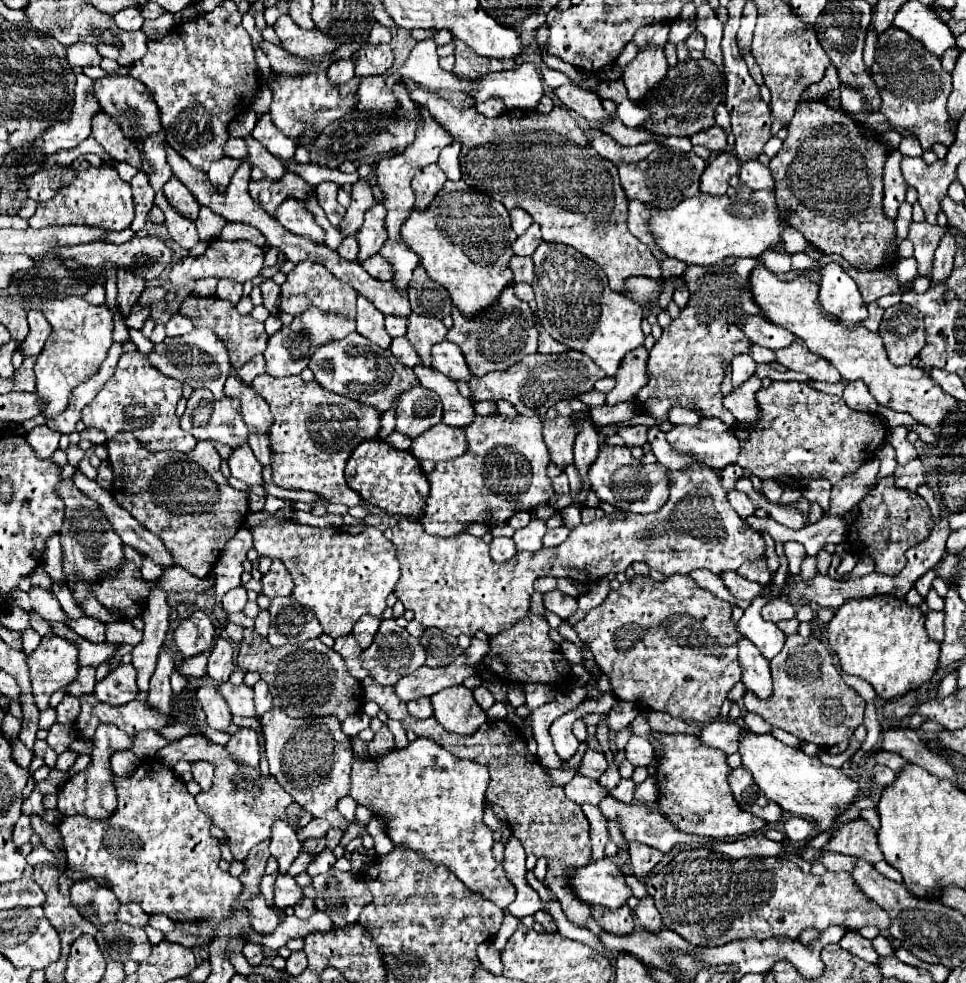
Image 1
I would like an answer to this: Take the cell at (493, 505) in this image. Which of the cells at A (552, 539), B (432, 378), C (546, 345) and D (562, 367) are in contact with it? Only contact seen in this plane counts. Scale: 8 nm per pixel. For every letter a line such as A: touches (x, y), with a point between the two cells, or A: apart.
A: apart
B: touches (469, 422)
C: apart
D: touches (530, 415)

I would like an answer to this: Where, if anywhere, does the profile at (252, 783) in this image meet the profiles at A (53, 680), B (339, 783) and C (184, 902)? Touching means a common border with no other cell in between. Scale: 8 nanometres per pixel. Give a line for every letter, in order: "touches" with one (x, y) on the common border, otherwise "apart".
A: apart
B: touches (282, 787)
C: touches (203, 811)

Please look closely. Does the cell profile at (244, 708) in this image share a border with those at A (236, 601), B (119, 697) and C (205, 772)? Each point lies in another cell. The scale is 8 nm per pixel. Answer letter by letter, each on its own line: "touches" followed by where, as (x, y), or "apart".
A: apart
B: apart
C: apart

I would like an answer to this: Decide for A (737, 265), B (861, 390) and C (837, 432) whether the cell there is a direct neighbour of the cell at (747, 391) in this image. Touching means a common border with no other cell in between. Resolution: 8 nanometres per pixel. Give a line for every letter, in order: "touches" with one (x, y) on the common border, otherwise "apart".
A: touches (728, 410)
B: apart
C: touches (757, 406)

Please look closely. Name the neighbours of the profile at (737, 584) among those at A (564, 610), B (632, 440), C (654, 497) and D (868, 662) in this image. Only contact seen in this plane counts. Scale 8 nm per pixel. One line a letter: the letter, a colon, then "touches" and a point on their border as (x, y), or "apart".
A: apart
B: apart
C: apart
D: apart

